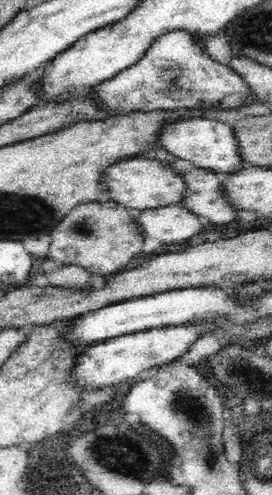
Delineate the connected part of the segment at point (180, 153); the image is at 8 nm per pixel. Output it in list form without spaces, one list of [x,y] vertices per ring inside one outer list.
[[[200,117],[168,124],[161,131],[158,147],[164,148],[168,154],[180,160],[188,160],[196,167],[209,171],[233,173],[244,168],[244,156],[239,151],[235,129],[232,125],[216,119]]]

